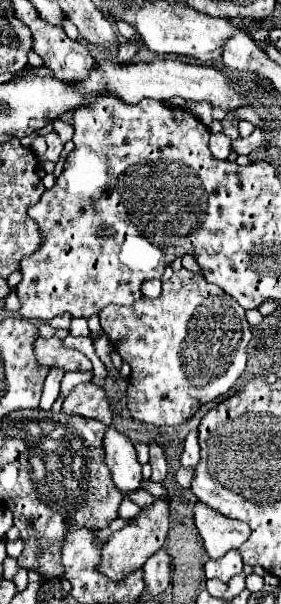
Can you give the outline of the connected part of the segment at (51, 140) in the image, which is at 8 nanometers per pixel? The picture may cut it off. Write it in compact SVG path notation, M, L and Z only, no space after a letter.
M50 131L50 133L46 135L46 145L48 145L46 153L44 153L44 155L38 155L40 165L46 163L46 161L54 161L54 163L56 163L56 161L60 159L60 151L62 151L62 147L64 147L64 143L60 141L60 137L56 137L54 131Z

